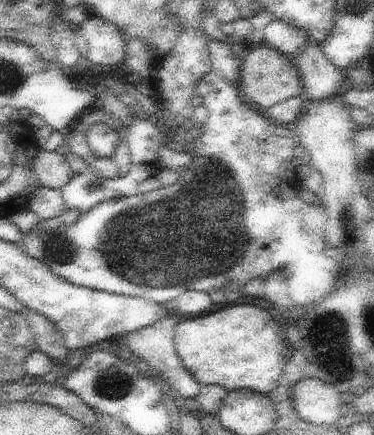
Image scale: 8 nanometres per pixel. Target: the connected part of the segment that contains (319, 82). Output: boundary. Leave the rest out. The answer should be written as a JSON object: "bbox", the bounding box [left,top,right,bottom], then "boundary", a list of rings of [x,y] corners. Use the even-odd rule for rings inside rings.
{"bbox":[296,40,353,101],"boundary":[[[313,40],[296,55],[296,63],[307,101],[334,98],[343,91],[353,89],[346,73],[337,67],[324,52],[324,47]]]}

